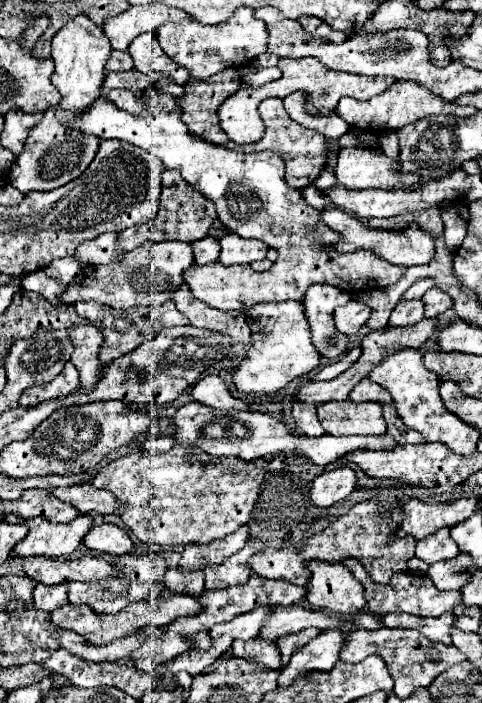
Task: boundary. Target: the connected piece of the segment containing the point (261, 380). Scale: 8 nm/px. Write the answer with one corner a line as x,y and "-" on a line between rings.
300,302
284,304
256,304
246,312
246,322
252,330
252,344
246,352
248,360
242,360
232,370
232,382
246,398
262,398
276,394
292,380
298,380
320,364
320,354
312,348
308,336
308,324
304,320
304,306

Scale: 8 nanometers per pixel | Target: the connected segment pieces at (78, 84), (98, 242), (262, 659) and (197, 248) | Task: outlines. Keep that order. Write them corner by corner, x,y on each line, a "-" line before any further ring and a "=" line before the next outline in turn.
76,16
72,18
54,38
52,38
52,60
54,60
54,74
52,84
62,94
60,108
66,108
68,112
82,112
88,106
94,104
94,100
102,94
104,84
104,66
110,58
112,46
110,40
104,36
102,28
92,24
88,16
=
104,232
96,240
80,244
80,248
76,250
76,258
82,266
120,262
124,258
124,250
118,246
118,232
=
236,640
232,644
232,654
238,658
246,658
250,662
262,664
268,670
280,670
282,662
280,662
280,652
276,652
276,644
268,644
268,640
246,640
240,642
=
202,238
198,242
192,244
194,248
194,262
196,264
208,264
208,262
216,262
220,256
220,244
216,238

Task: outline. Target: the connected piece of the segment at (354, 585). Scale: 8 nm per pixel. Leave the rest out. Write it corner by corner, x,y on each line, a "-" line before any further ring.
308,560
306,568
310,570
306,600
314,608
338,614
358,614
366,606
362,584
344,564

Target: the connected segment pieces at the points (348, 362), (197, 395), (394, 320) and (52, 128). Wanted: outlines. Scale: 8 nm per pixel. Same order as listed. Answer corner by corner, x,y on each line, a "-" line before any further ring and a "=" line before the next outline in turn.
356,346
356,348
352,348
350,352
346,352
344,356
340,356
340,360
331,362
320,369
320,372
316,372
316,374
312,374
310,377
310,381
328,381
332,378
335,378
342,372
348,370
356,360
358,360
358,356
362,354
362,348
360,346
=
206,376
196,382
192,388
192,398
204,406
220,410
248,410
250,404
238,398
232,398
224,380
220,376
=
410,300
410,302
402,302
398,304
398,308
394,308
390,320
388,320
388,328
390,326
412,326
418,324
422,320
424,314
424,304
422,300
=
46,110
44,118
30,130
24,152
16,158
16,162
10,168
10,184
18,188
20,192
30,190
54,190
60,188
74,178
78,178
94,160
96,152
100,148
100,138
92,134
84,134
82,130
70,128
62,124
54,110

